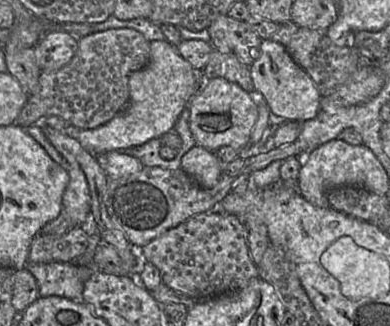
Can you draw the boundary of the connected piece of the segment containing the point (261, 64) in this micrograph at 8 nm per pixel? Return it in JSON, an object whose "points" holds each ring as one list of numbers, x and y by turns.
{"points":[[262,40,259,57,250,66,250,74,255,91,263,96,270,111,278,118,307,121,320,111,322,96,310,76,294,62,282,44]]}

